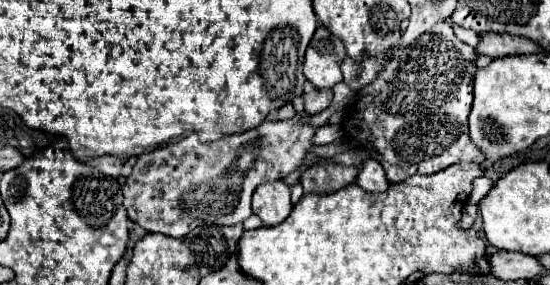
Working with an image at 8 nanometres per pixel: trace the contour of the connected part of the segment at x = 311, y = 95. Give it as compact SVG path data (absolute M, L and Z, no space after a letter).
M305 82L303 100L305 100L305 110L309 114L323 112L331 104L331 98L333 98L333 90L319 90L311 82Z

